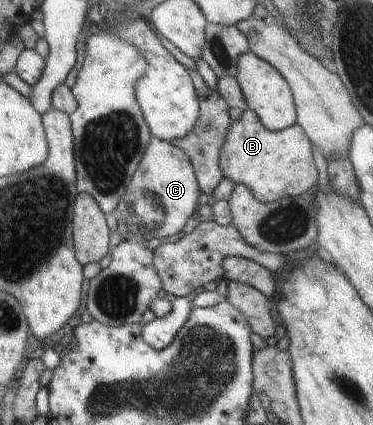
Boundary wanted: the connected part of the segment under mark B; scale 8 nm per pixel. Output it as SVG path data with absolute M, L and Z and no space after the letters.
M251 109L243 111L236 121L232 121L220 164L225 178L248 186L256 200L265 203L308 194L318 180L311 142L301 125L295 123L283 131L269 130Z

